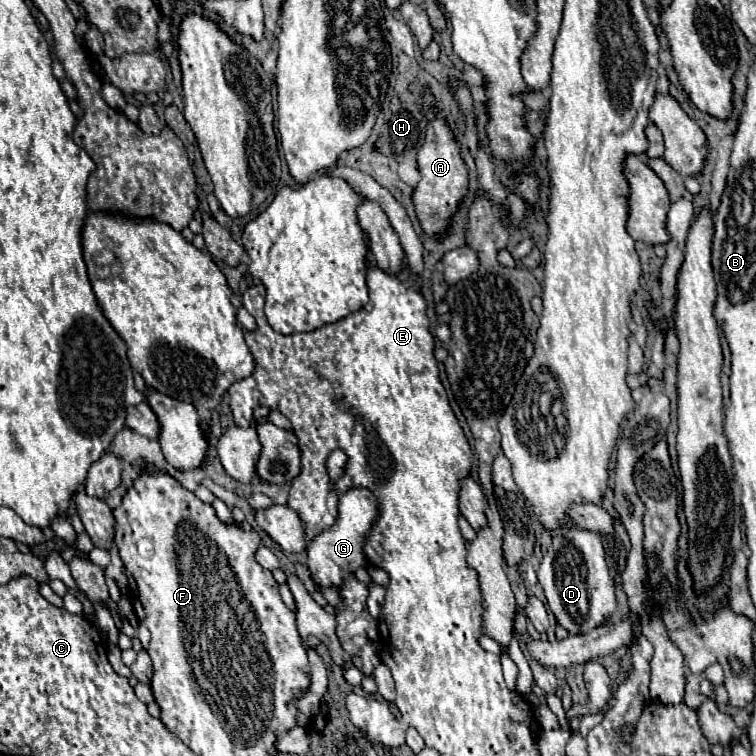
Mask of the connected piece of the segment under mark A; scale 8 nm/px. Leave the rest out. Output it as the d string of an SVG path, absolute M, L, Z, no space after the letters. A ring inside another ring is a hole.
M438 113L428 117L426 139L418 151L418 171L420 171L420 181L412 193L416 215L420 219L422 229L428 235L442 235L460 199L468 193L468 167L462 161L460 147L454 133L450 131L446 119Z

